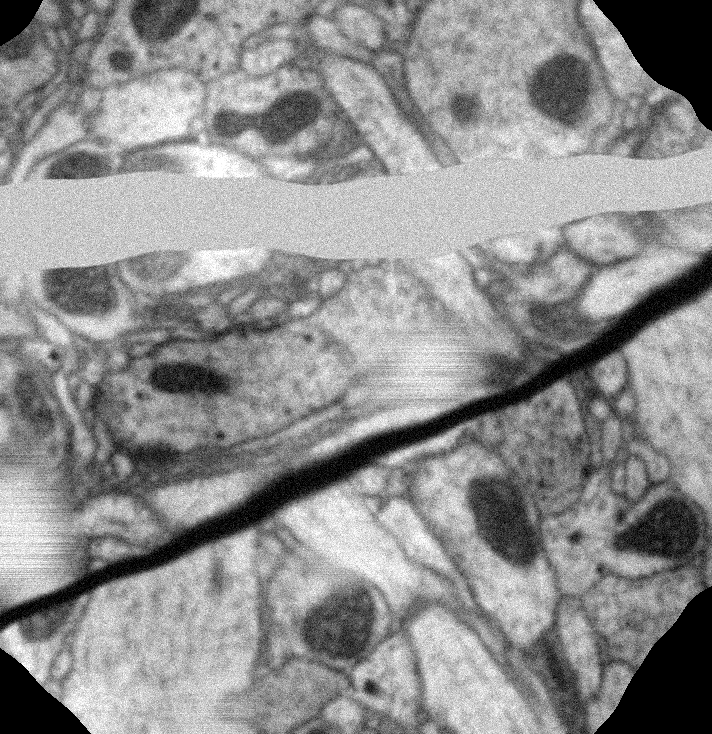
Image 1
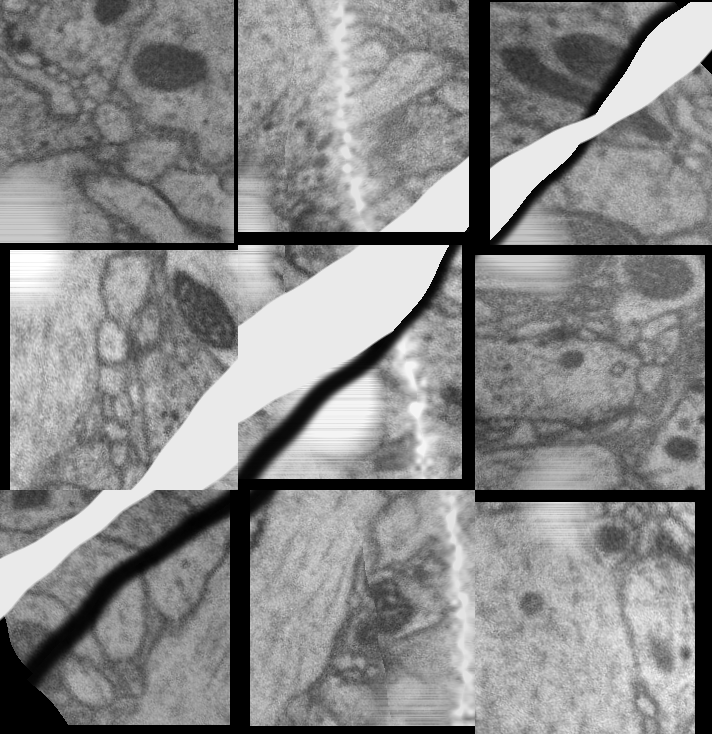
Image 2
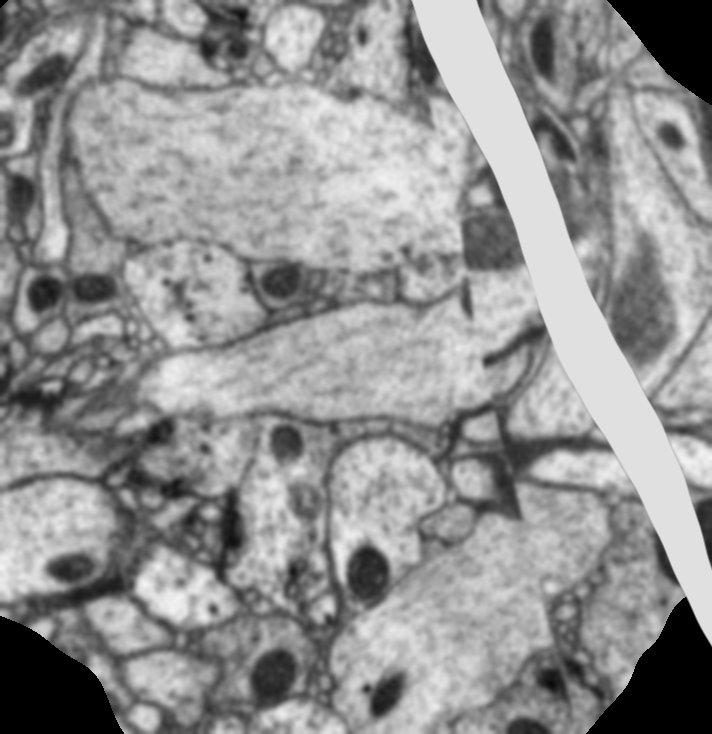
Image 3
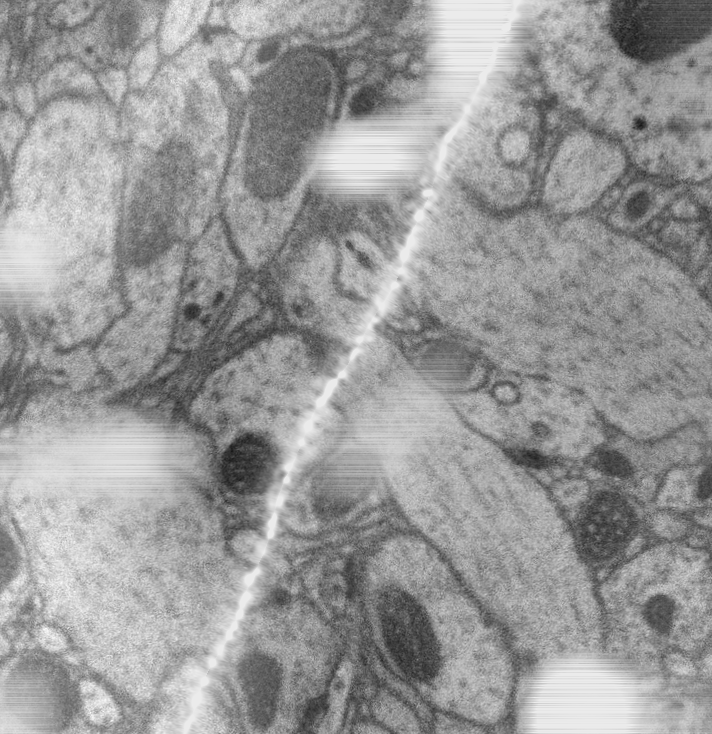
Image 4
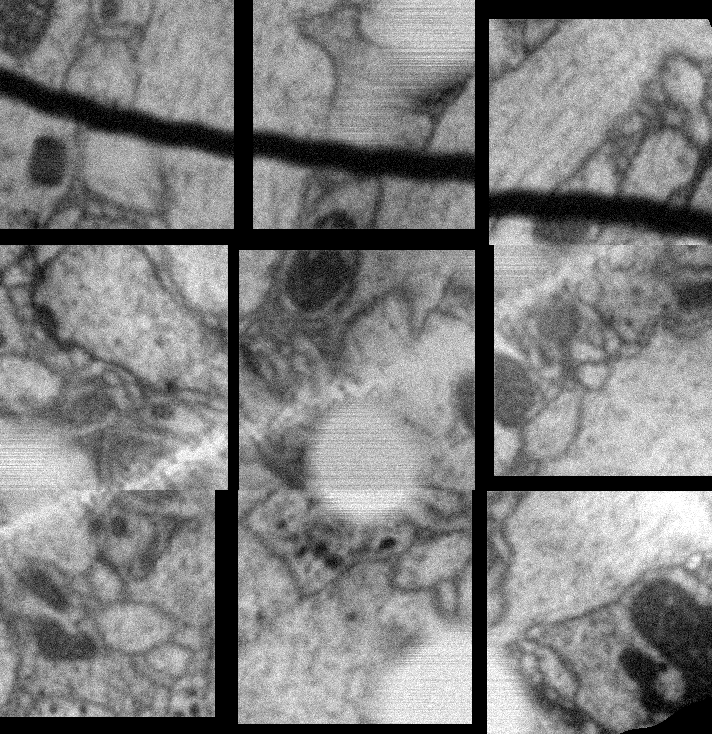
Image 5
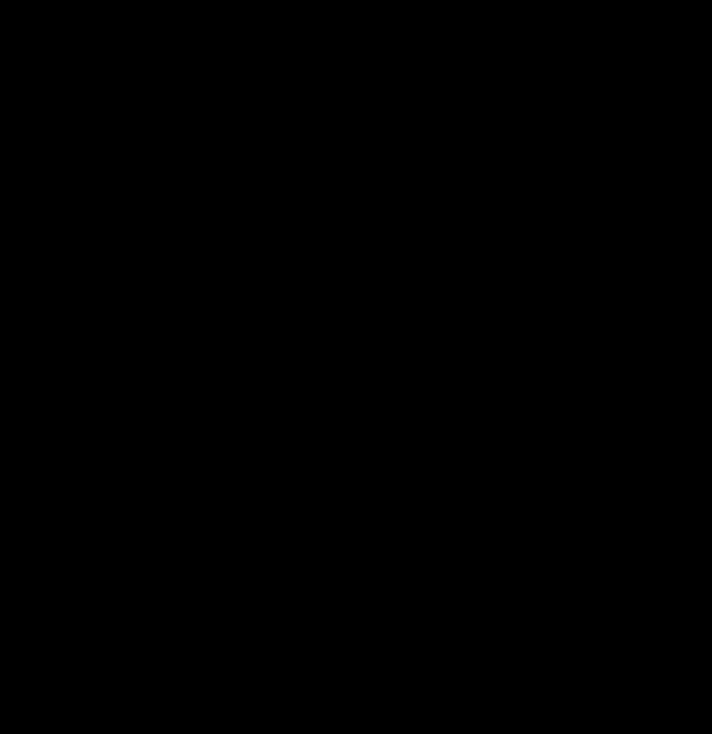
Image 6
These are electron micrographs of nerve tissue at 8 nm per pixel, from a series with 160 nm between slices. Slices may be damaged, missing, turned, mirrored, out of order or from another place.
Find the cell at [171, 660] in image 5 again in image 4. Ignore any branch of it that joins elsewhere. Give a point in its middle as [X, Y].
[145, 61]

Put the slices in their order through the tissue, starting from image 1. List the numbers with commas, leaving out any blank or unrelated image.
1, 2, 5, 4, 3

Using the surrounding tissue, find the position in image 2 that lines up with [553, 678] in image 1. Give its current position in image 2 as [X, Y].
[143, 610]

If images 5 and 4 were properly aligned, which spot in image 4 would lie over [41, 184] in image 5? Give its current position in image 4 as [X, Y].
[578, 115]

